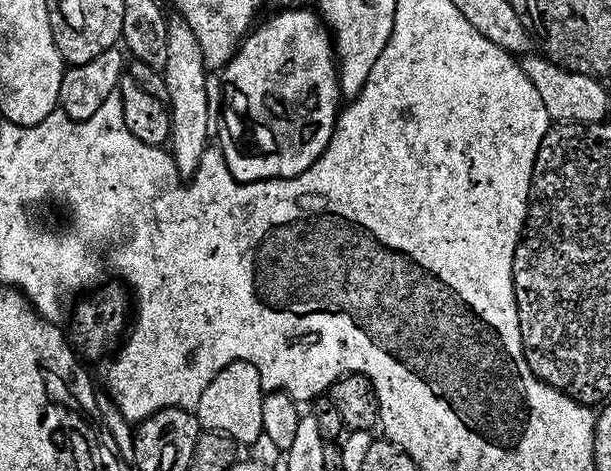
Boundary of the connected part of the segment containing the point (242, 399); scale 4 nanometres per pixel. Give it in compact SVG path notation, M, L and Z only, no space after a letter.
M234 361L225 371L209 383L205 395L201 395L201 403L197 410L199 424L204 430L222 433L240 446L251 445L258 438L262 438L262 405L265 390L261 383L261 375L257 367L244 361Z

